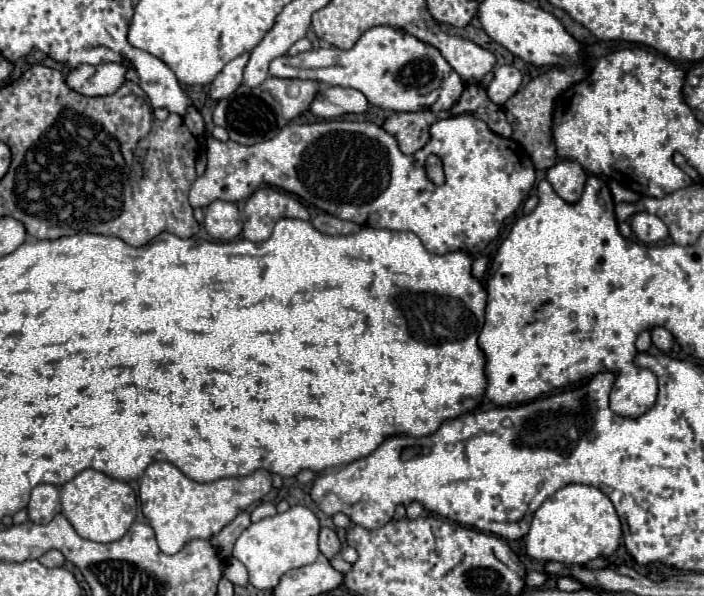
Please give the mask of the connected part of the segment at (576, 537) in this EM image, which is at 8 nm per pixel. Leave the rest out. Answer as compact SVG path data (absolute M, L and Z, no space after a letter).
M569 484L549 496L533 514L527 534L527 554L535 560L585 564L595 558L611 558L621 542L621 522L611 500L595 486Z

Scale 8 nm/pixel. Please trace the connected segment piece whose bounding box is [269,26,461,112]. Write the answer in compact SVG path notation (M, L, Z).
M375 26L369 28L353 48L319 48L309 50L299 56L279 56L271 62L269 74L277 78L299 78L299 80L315 80L327 86L345 86L353 90L361 90L371 106L393 110L393 112L419 112L419 110L449 110L457 104L459 90L443 88L445 78L449 78L453 68L441 56L441 52L415 36L391 28L391 26Z

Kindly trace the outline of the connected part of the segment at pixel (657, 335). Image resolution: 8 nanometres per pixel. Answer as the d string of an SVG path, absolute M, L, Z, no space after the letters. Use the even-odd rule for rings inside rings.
M653 328L653 330L651 330L651 340L653 340L653 344L655 344L659 350L663 350L663 352L671 350L671 346L673 346L673 336L671 336L671 332L665 330L665 328Z

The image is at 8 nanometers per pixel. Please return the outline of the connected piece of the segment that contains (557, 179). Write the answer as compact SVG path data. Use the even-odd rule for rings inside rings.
M561 160L547 170L545 178L565 202L577 202L583 194L587 174L575 160Z

